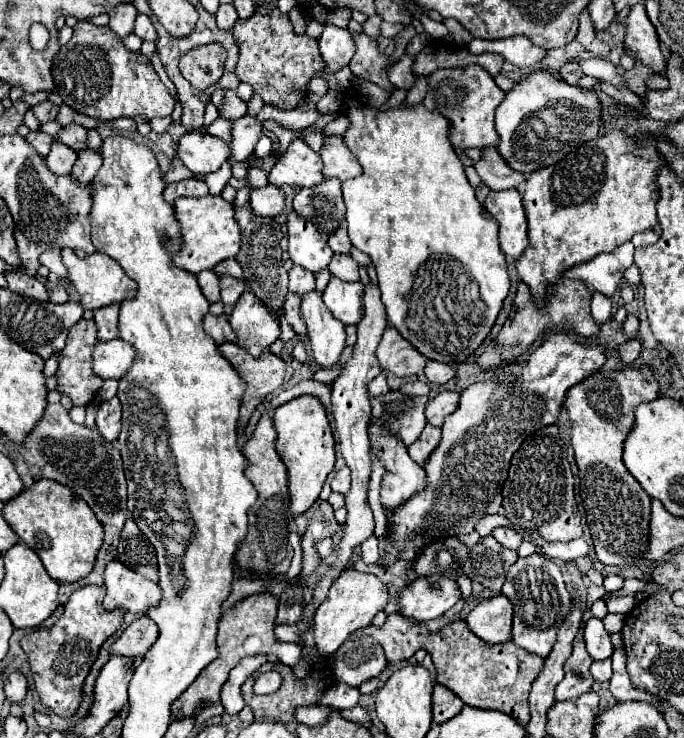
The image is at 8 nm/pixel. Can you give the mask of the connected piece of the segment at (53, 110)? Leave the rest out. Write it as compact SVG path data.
M44 101L44 103L34 105L34 107L32 107L32 111L34 111L34 115L36 115L36 119L38 119L40 123L46 123L46 121L56 119L58 107L56 107L54 103L50 103L50 101Z

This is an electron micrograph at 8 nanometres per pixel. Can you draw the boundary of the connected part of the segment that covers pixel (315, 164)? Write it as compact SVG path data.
M294 139L272 167L268 181L288 187L314 187L324 179L322 159L302 139Z

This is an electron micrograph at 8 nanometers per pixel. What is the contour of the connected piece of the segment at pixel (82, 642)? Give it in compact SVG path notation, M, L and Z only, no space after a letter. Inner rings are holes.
M86 585L70 595L62 617L50 629L34 629L22 637L22 649L28 655L32 679L40 701L60 717L72 717L82 701L82 685L98 657L102 643L114 635L122 621L124 611L106 611L102 605L104 587Z

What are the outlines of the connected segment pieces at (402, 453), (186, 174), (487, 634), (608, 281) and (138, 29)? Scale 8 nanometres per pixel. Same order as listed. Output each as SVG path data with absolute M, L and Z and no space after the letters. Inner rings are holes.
M370 417L368 423L368 437L370 437L370 445L372 451L376 455L376 459L380 461L380 465L384 467L384 475L382 475L382 489L380 489L380 501L386 509L394 509L400 503L404 503L406 499L410 499L412 495L416 495L418 491L424 489L426 485L426 471L414 463L406 451L406 445L400 441L400 437L396 437L394 433L390 433L388 429L384 429L376 417Z
M174 159L174 163L172 163L170 171L166 173L164 181L166 181L166 183L176 183L176 181L182 181L182 179L198 179L198 177L196 177L194 173L190 173L190 171L180 163L180 159Z
M502 593L486 599L468 613L466 623L482 641L490 645L506 643L512 631L512 603Z
M628 241L616 247L612 253L600 253L588 263L580 263L564 273L568 279L580 279L590 289L604 295L612 295L624 277L624 271L634 263L634 245Z
M138 14L135 20L134 33L141 39L156 44L157 32L152 20L144 14Z

